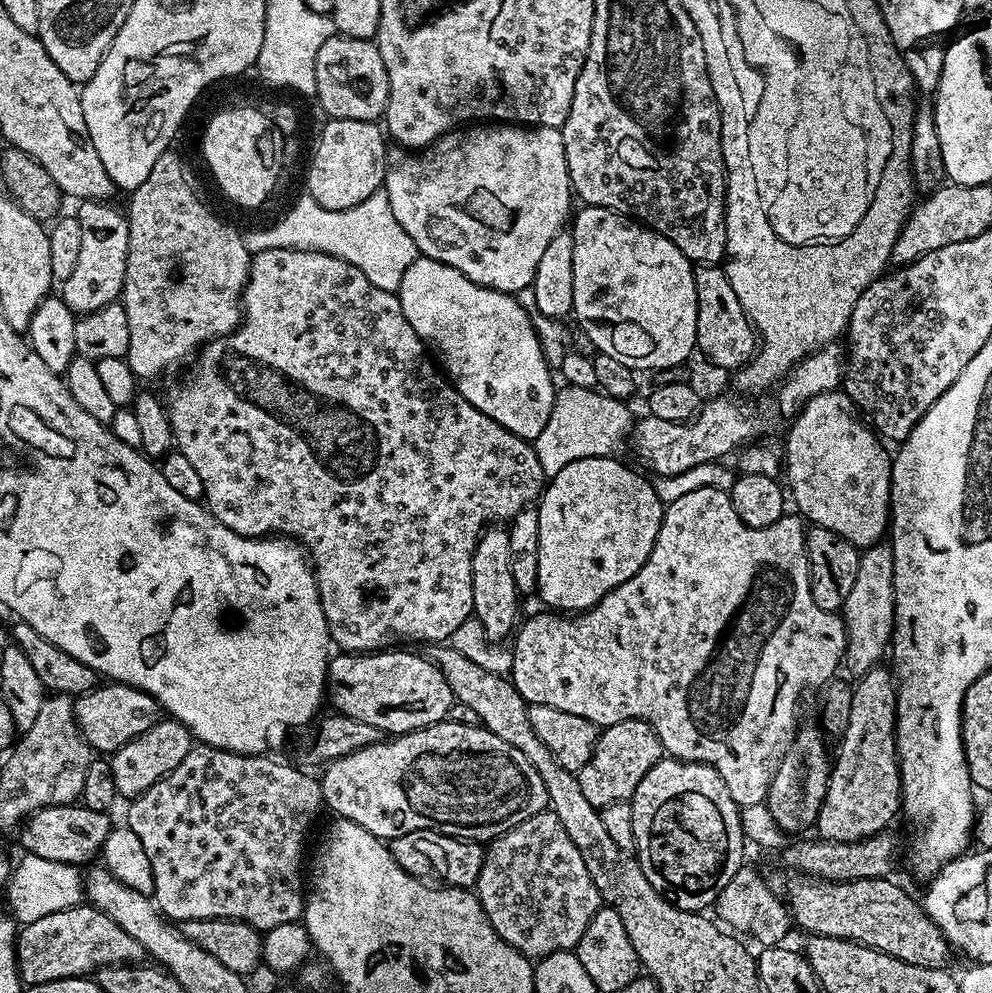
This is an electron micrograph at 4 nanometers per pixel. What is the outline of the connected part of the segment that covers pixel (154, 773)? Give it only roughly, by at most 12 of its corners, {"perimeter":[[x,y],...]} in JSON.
{"perimeter":[[160,719],[110,756],[117,797],[135,798],[190,754],[180,720]]}

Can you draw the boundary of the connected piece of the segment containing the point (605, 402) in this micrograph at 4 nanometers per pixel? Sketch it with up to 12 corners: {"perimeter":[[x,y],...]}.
{"perimeter":[[561,387],[534,441],[545,477],[626,448],[634,415]]}

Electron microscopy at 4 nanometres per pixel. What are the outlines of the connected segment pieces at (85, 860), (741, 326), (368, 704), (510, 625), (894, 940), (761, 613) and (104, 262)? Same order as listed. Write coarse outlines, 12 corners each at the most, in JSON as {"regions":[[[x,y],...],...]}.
{"regions":[[[59,804],[19,833],[29,853],[75,866],[101,855],[106,812]],[[723,267],[694,271],[696,346],[716,368],[758,351]],[[336,654],[327,699],[342,716],[403,734],[454,703],[427,655]],[[489,526],[472,559],[472,611],[486,638],[517,631],[522,597],[507,527]],[[796,874],[797,929],[927,968],[950,945],[892,878]],[[665,507],[638,574],[525,619],[527,705],[645,720],[765,803],[837,675],[805,521]],[[86,200],[78,263],[58,296],[74,314],[121,299],[128,217]]]}

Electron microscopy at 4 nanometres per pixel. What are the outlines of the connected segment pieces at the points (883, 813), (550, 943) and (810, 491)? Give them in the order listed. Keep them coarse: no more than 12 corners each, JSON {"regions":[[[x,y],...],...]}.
{"regions":[[[855,681],[819,839],[858,842],[902,812],[896,682]],[[558,814],[487,845],[474,891],[533,962],[602,906]],[[843,390],[791,421],[790,500],[861,550],[890,528],[893,457]]]}

